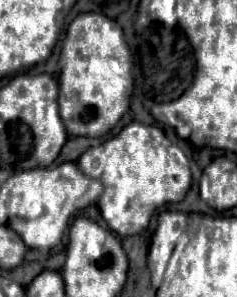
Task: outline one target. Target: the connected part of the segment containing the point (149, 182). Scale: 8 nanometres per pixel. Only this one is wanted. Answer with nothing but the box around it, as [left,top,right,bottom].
[77,122,191,236]

